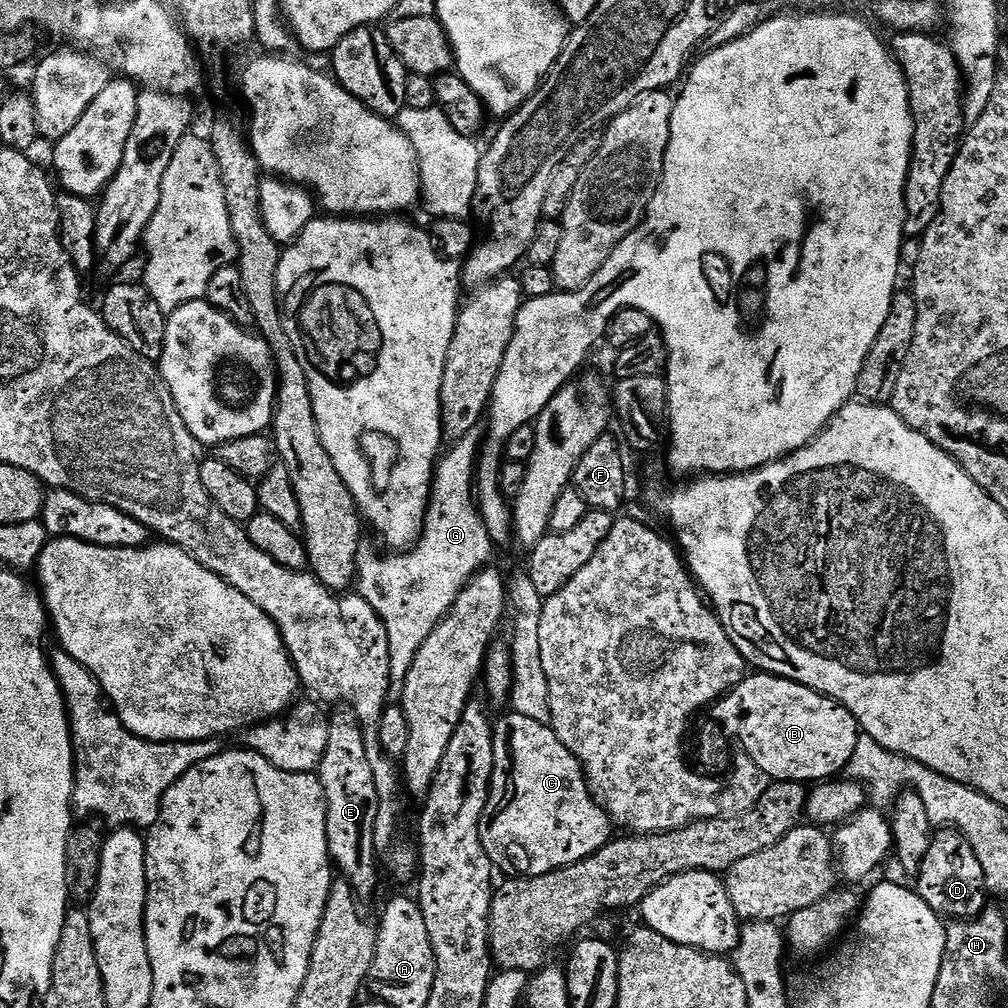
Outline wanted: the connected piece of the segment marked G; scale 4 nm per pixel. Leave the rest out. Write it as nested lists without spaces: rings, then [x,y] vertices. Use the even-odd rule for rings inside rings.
[[[473,430],[459,437],[453,443],[456,445],[439,457],[420,539],[403,554],[364,554],[356,562],[355,587],[386,626],[390,650],[389,681],[396,686],[403,685],[422,642],[430,638],[434,627],[432,616],[443,617],[464,588],[464,560],[488,560],[494,551],[474,495],[482,447],[482,436],[480,440],[478,433]]]

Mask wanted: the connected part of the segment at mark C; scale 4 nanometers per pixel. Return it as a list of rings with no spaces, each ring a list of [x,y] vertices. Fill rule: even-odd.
[[[509,711],[492,730],[494,742],[494,770],[492,786],[488,789],[486,810],[480,819],[482,846],[490,858],[493,869],[500,868],[508,878],[527,878],[550,874],[559,868],[582,862],[594,854],[614,836],[611,816],[604,811],[600,801],[593,796],[584,778],[584,767],[575,755],[558,738],[548,724],[534,722],[526,714]]]

